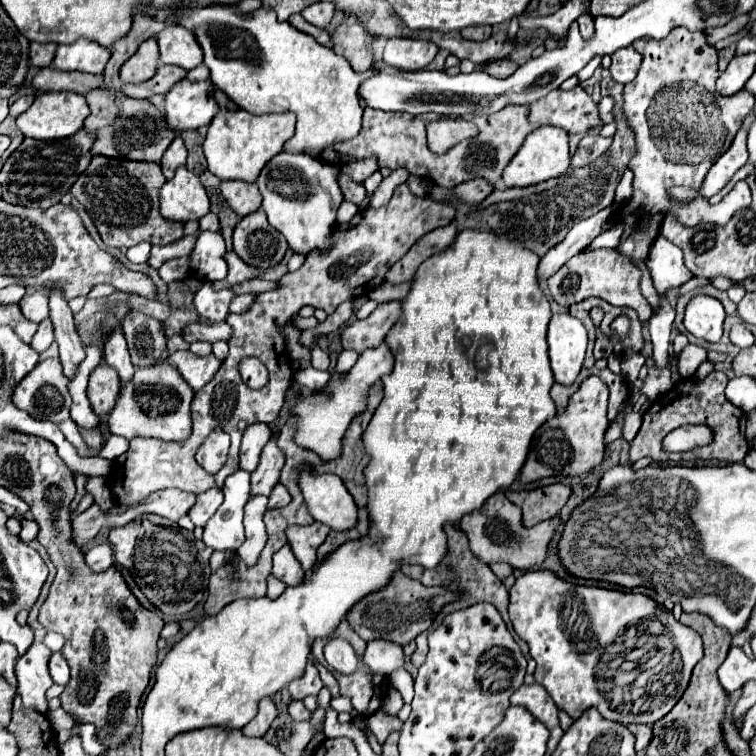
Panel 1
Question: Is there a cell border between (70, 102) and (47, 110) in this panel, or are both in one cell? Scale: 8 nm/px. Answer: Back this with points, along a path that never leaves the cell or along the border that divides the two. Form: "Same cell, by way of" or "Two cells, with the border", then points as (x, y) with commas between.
Same cell, by way of (59, 114)

